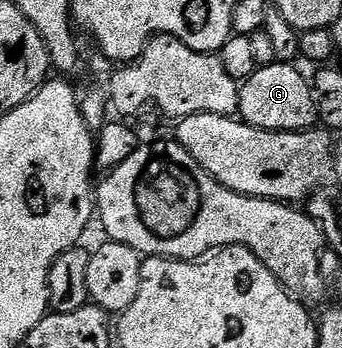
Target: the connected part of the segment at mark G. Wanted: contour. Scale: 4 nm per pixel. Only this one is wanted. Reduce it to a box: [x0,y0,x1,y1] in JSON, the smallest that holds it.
[240,62,319,131]

